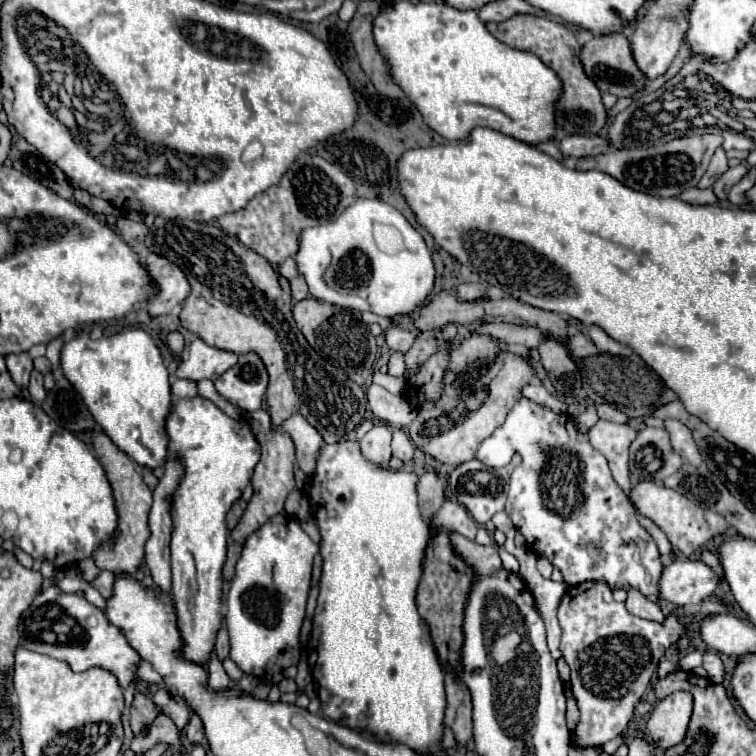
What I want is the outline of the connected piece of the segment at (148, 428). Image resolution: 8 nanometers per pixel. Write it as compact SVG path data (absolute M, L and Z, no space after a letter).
M131 328L109 338L91 340L87 332L65 342L61 350L61 368L65 378L81 394L85 406L95 422L139 466L157 470L167 458L167 418L173 408L169 374L163 356L153 338L141 330Z

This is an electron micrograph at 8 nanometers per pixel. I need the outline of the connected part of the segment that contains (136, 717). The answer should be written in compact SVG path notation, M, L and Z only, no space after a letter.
M135 696L131 704L131 730L133 734L141 734L143 726L151 726L157 716L157 706L147 696Z

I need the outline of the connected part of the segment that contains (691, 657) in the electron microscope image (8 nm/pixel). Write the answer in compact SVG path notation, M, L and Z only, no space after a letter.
M694 650L691 653L685 655L677 662L676 669L689 672L693 668L701 666L702 663L703 663L702 654L697 650Z

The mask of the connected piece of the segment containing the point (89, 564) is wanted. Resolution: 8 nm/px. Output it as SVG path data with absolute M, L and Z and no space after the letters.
M89 558L89 560L79 562L79 572L81 572L81 576L83 576L87 582L95 580L95 578L101 574L101 570L95 566L95 562L93 562L91 558Z

